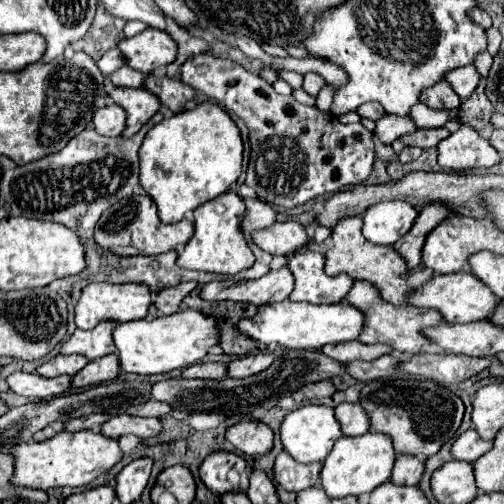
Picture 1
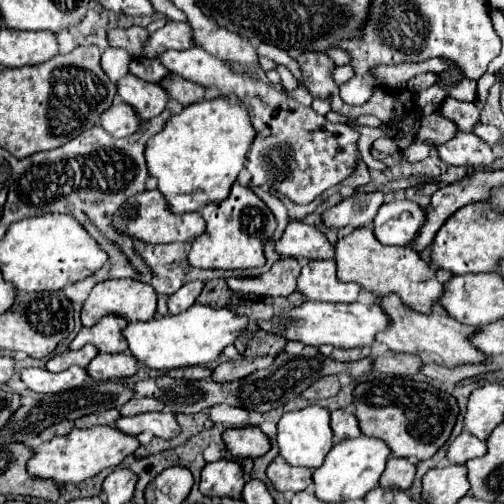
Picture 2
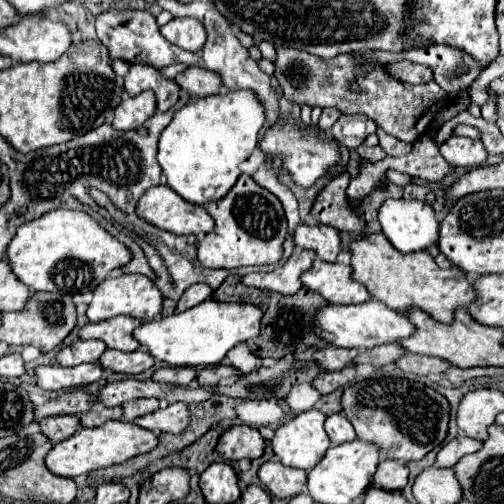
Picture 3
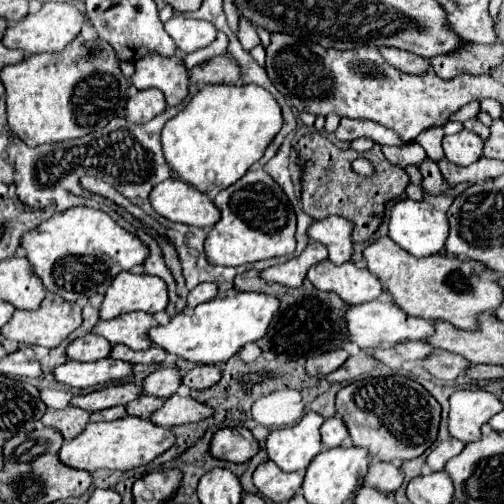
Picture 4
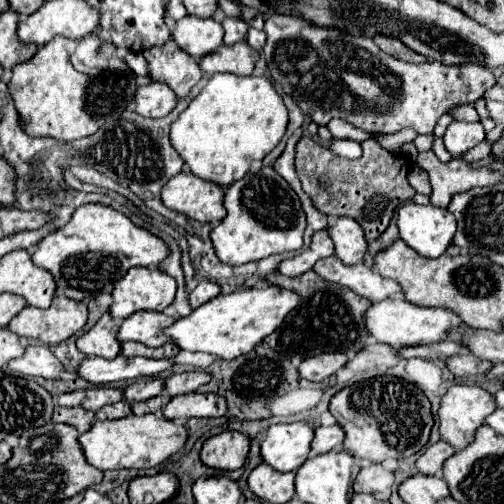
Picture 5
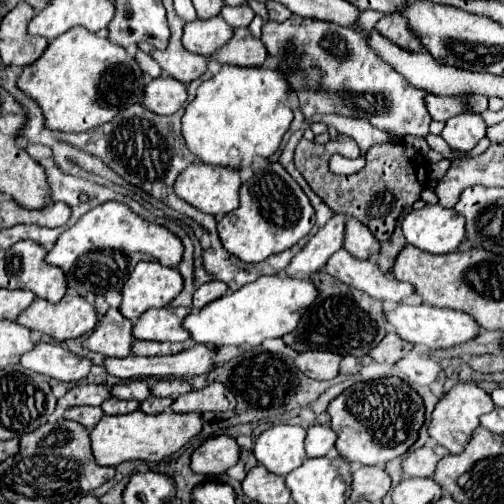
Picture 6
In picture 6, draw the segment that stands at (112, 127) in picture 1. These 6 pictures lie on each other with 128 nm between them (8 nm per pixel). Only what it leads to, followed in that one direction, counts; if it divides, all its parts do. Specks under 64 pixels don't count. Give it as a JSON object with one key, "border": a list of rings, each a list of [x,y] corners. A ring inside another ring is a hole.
{"border":[[[158,76],[144,88],[142,106],[150,112],[168,116],[186,102],[186,86],[168,76]]]}

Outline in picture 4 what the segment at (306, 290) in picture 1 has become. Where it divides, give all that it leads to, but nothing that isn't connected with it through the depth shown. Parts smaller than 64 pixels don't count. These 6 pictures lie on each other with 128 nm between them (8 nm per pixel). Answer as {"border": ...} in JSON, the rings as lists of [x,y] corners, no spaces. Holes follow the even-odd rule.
{"border":[[[324,260],[324,262],[318,262],[316,266],[312,266],[306,274],[306,278],[314,284],[314,288],[318,290],[324,290],[324,292],[336,292],[346,304],[362,304],[362,302],[370,302],[370,300],[376,300],[380,294],[382,294],[382,284],[380,280],[368,272],[366,268],[358,268],[354,266],[352,262],[346,262],[346,264],[332,264],[330,260]]]}

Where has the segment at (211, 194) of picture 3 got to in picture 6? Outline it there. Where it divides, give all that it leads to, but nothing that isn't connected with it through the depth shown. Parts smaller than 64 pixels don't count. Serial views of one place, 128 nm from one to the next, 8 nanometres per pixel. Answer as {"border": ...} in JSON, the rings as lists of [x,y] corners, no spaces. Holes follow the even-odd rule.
{"border":[[[222,66],[216,76],[202,82],[196,98],[186,106],[182,136],[188,150],[204,164],[226,168],[246,168],[254,158],[272,156],[292,122],[292,110],[286,104],[288,90],[278,70]]]}

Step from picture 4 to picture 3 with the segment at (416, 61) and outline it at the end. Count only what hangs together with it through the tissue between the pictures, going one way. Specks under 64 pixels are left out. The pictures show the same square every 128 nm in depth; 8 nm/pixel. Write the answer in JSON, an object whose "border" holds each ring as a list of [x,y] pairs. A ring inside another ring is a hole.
{"border":[[[396,62],[388,66],[392,76],[400,82],[408,82],[408,84],[422,84],[422,82],[430,82],[432,80],[432,70],[428,66],[420,66],[420,64],[412,64],[412,62]]]}

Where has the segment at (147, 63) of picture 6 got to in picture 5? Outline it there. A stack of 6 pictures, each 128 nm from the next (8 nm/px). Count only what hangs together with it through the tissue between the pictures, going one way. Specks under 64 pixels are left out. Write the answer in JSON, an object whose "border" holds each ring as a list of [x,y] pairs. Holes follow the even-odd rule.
{"border":[[[126,52],[122,58],[124,58],[124,62],[128,64],[128,68],[132,68],[132,72],[134,72],[138,78],[146,78],[146,76],[148,76],[148,64],[146,64],[146,60],[144,60],[142,54]]]}

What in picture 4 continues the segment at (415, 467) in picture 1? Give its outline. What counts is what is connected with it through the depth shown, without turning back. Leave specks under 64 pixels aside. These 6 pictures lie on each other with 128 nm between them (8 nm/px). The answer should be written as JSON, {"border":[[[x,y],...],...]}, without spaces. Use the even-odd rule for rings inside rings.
{"border":[[[376,462],[368,470],[364,486],[376,488],[384,494],[390,494],[390,492],[396,492],[402,486],[402,480],[404,480],[404,474],[402,474],[400,468],[396,468],[390,462]]]}

